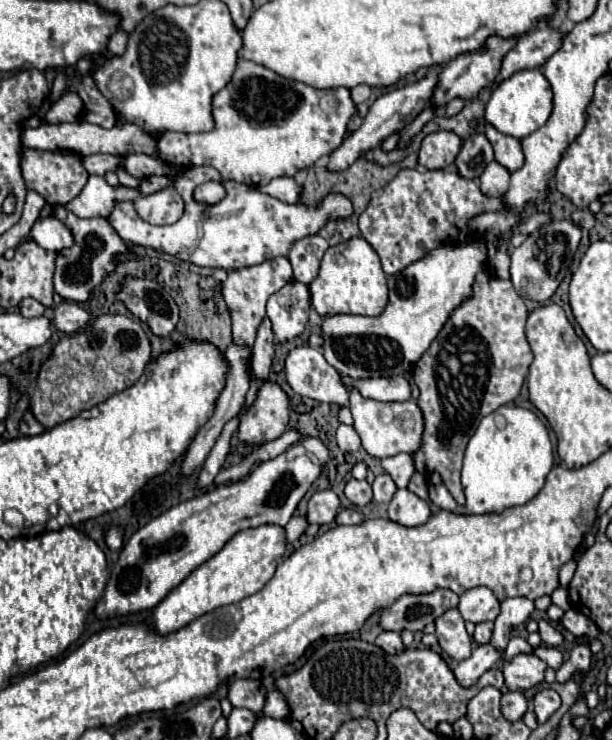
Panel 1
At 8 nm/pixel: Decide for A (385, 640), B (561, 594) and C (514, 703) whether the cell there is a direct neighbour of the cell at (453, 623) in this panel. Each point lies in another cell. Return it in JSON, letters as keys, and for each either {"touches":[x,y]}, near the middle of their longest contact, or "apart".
{"A":"apart","B":"apart","C":"apart"}

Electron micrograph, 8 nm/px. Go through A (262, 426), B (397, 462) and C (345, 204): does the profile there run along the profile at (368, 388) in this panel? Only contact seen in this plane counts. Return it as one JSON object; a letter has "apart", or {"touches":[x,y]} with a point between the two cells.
{"A":"apart","B":"apart","C":"apart"}

